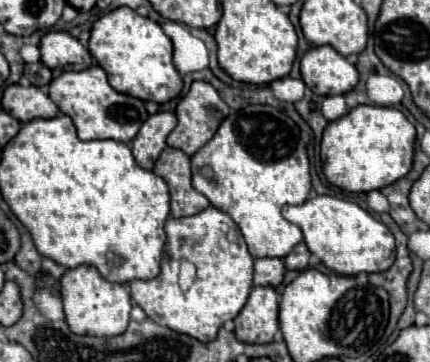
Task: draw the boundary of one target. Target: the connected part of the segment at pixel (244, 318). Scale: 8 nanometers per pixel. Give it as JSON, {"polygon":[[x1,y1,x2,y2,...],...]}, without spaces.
{"polygon":[[253,286,247,304,235,318,235,336,247,344,269,344,279,330,279,296,271,286]]}

